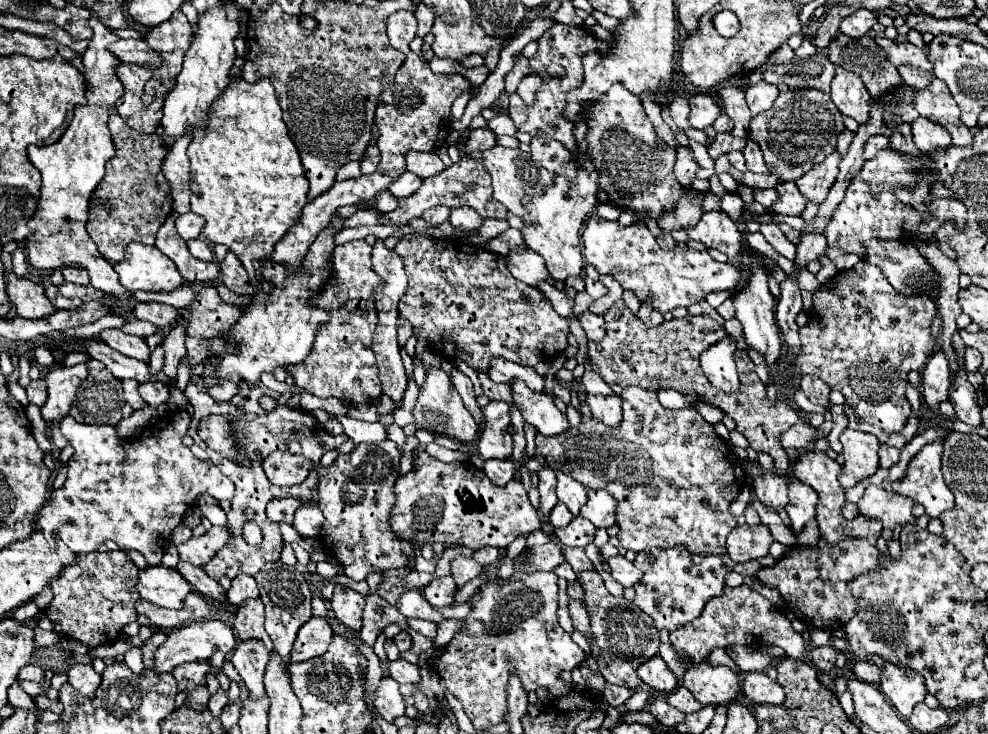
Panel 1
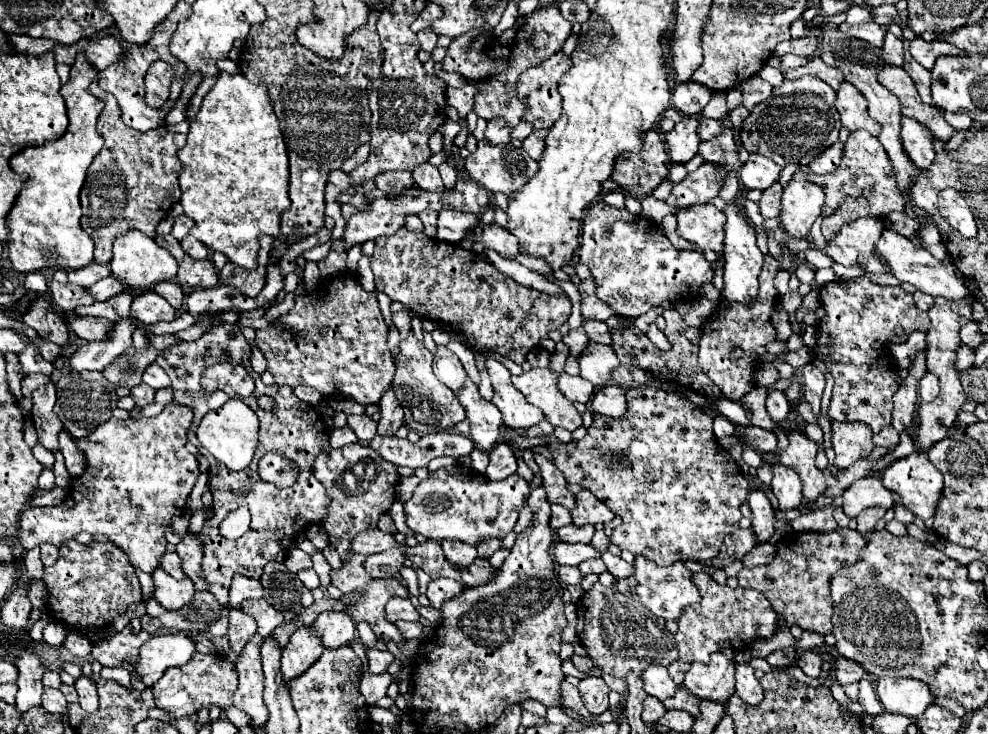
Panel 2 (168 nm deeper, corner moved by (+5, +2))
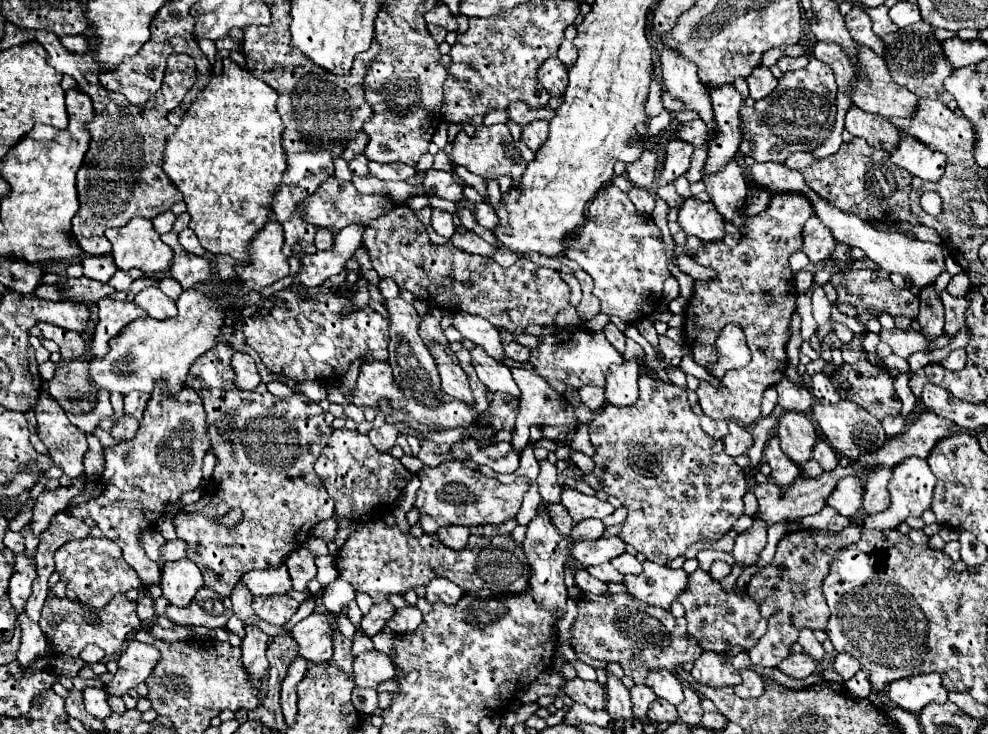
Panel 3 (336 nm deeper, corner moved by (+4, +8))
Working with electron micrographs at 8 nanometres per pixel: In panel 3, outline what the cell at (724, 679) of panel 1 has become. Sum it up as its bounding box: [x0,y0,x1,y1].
[691,652,741,686]

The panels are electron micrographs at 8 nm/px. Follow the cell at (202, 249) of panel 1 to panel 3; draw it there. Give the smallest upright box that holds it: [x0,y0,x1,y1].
[179,228,205,256]

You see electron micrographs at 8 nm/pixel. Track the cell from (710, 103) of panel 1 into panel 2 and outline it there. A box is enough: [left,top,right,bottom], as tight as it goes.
[666,116,698,164]

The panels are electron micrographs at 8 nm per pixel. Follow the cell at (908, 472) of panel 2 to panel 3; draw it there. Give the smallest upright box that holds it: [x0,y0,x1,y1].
[863,456,937,530]

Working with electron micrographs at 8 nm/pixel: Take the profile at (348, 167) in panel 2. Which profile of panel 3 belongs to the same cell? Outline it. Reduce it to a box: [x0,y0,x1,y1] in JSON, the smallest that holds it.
[343,132,367,162]

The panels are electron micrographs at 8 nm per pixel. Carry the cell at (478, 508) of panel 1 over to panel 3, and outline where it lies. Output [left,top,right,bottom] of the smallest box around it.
[415,460,529,534]

